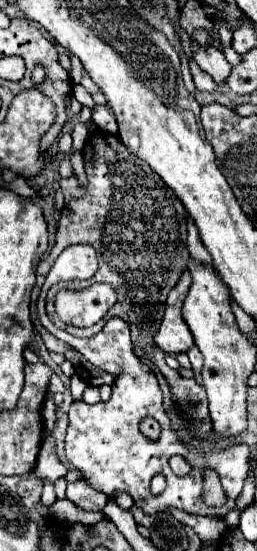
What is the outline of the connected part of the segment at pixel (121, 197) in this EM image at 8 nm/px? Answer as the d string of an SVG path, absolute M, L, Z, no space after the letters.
M102 129L92 131L82 155L88 183L80 187L76 177L60 179L60 189L64 193L62 217L58 221L58 233L52 251L38 263L32 301L36 303L48 271L64 249L76 244L92 245L98 255L100 269L90 283L106 283L118 295L116 305L108 309L106 319L120 317L130 325L134 353L138 359L152 361L162 371L162 375L168 379L174 407L192 423L192 437L206 441L212 433L212 423L204 387L200 387L196 379L184 379L178 371L170 369L164 361L166 353L154 341L164 317L166 297L184 273L186 261L190 259L186 247L188 213L174 191L150 169L146 161L132 155L118 135Z

